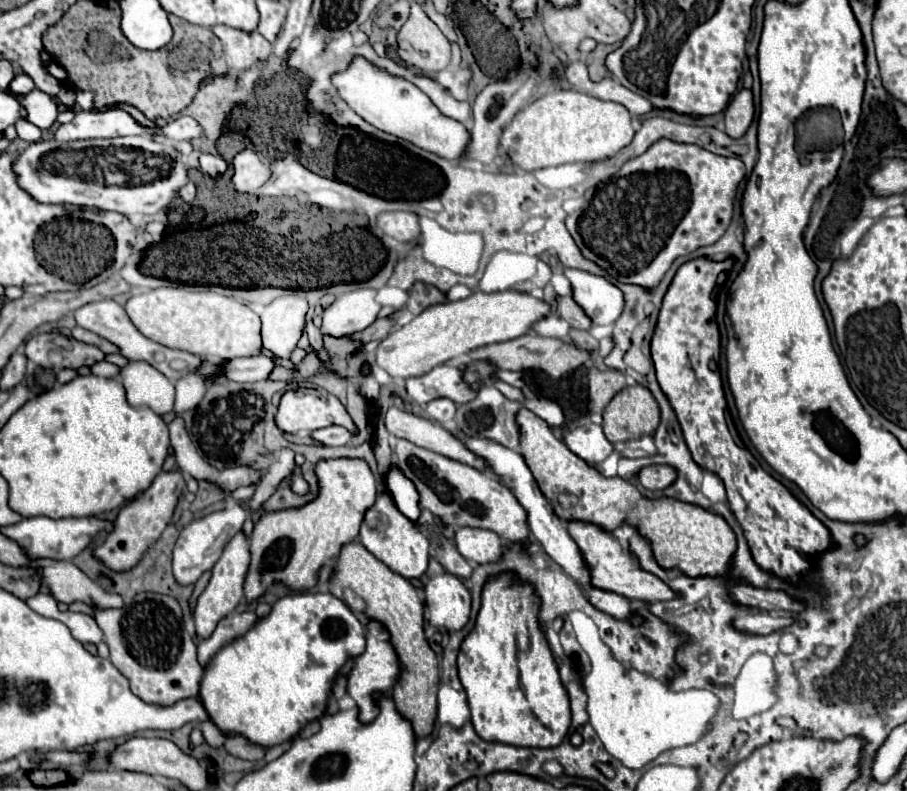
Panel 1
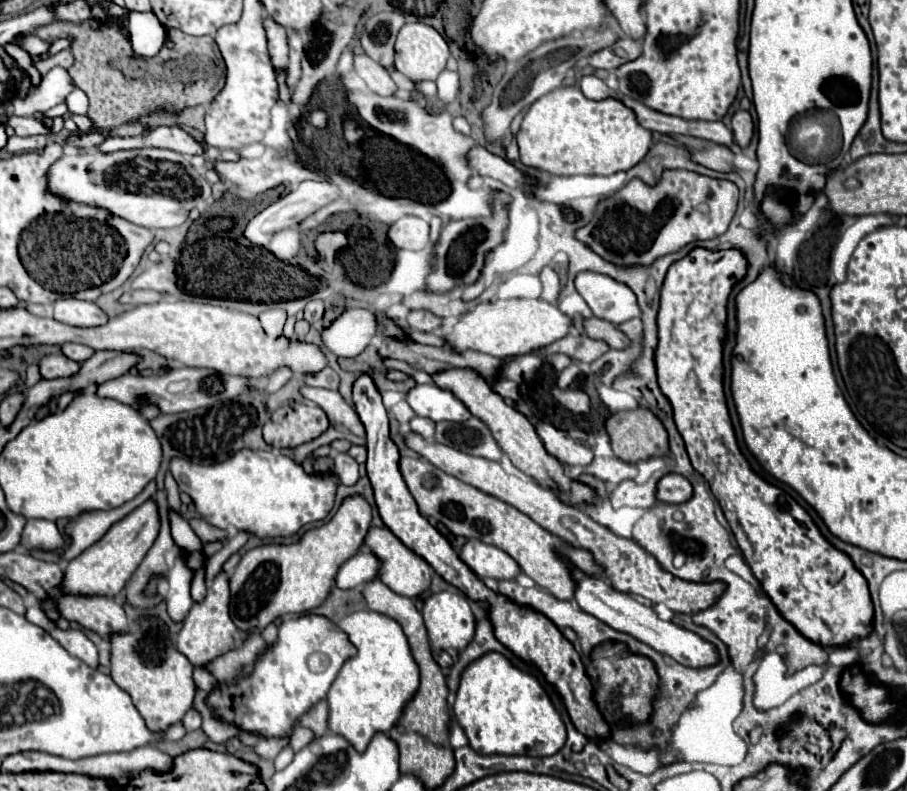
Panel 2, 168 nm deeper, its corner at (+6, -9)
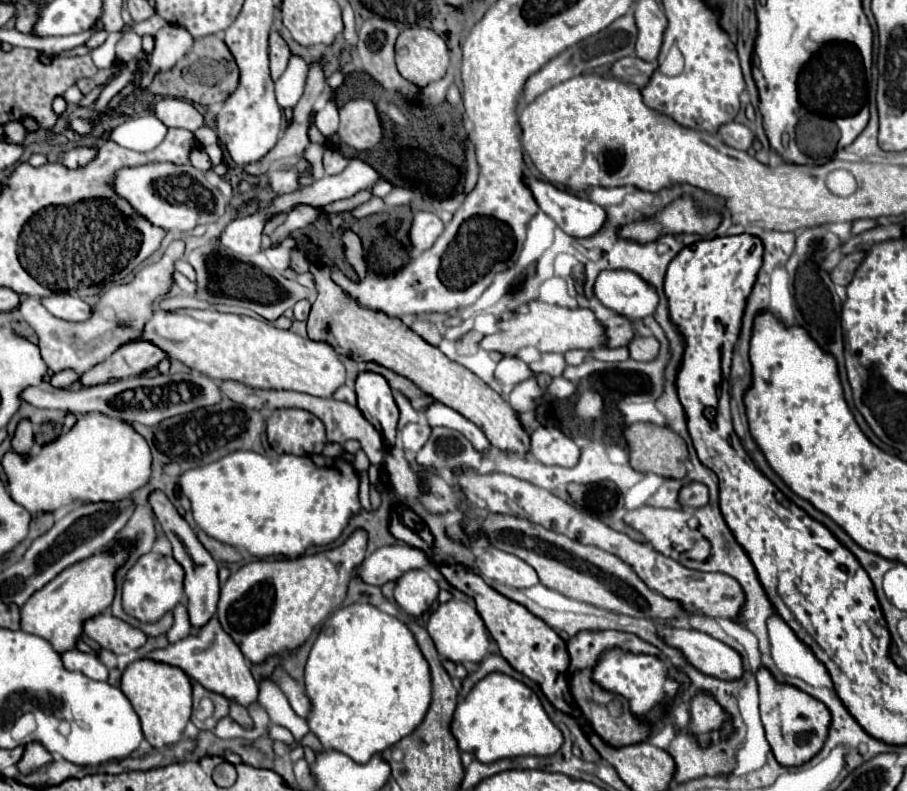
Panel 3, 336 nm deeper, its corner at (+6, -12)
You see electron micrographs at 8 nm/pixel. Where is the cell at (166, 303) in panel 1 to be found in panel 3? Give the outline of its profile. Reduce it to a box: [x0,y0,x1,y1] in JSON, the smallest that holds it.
[135,309,345,397]

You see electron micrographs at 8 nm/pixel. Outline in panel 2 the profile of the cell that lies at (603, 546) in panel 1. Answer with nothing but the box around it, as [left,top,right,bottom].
[405,434,725,614]

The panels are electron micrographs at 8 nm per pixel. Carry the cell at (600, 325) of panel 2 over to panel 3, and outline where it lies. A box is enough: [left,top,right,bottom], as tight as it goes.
[627,337,659,361]

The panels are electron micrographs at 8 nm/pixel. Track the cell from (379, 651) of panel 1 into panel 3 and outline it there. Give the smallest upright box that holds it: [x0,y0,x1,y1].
[305,601,431,763]

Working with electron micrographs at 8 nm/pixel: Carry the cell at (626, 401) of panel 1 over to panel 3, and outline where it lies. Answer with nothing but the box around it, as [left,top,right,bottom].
[623,423,687,479]

